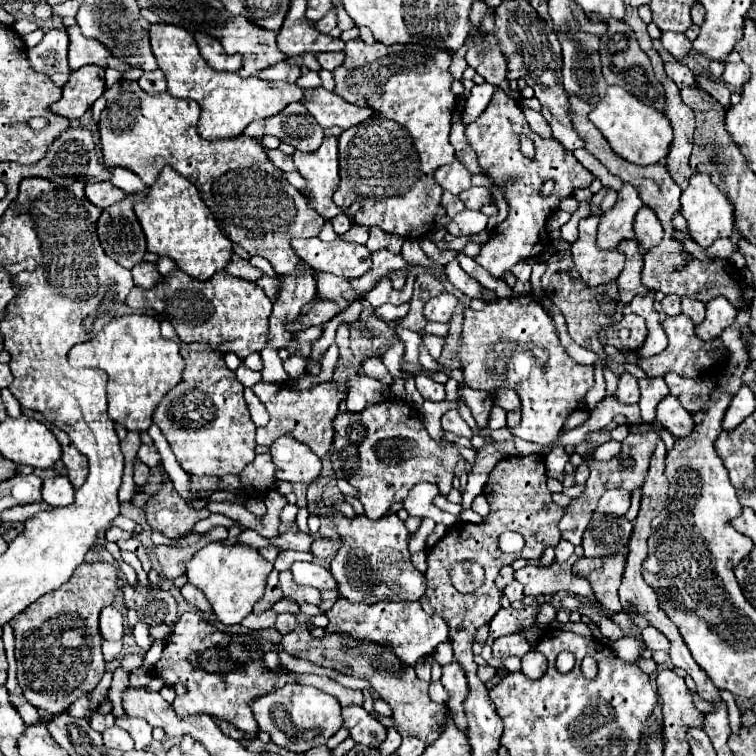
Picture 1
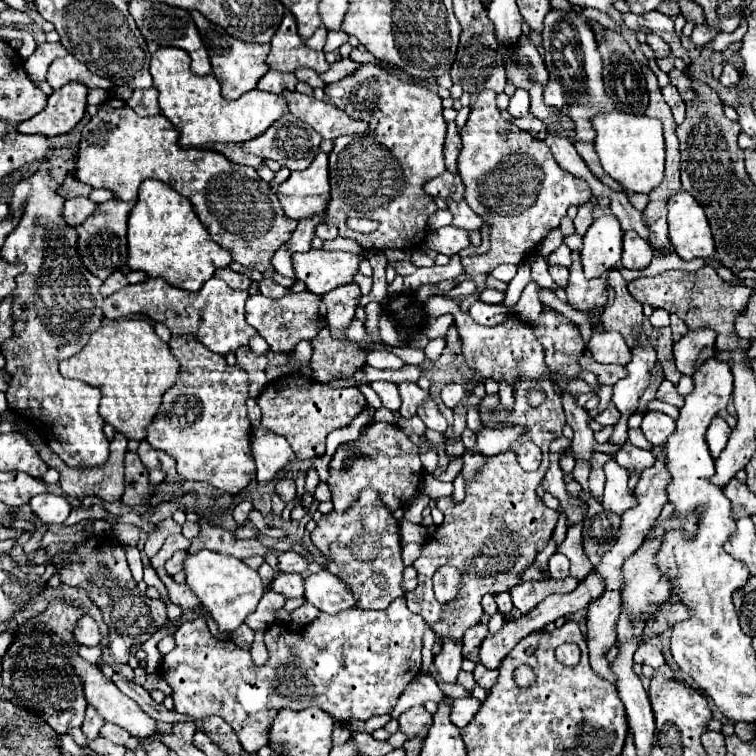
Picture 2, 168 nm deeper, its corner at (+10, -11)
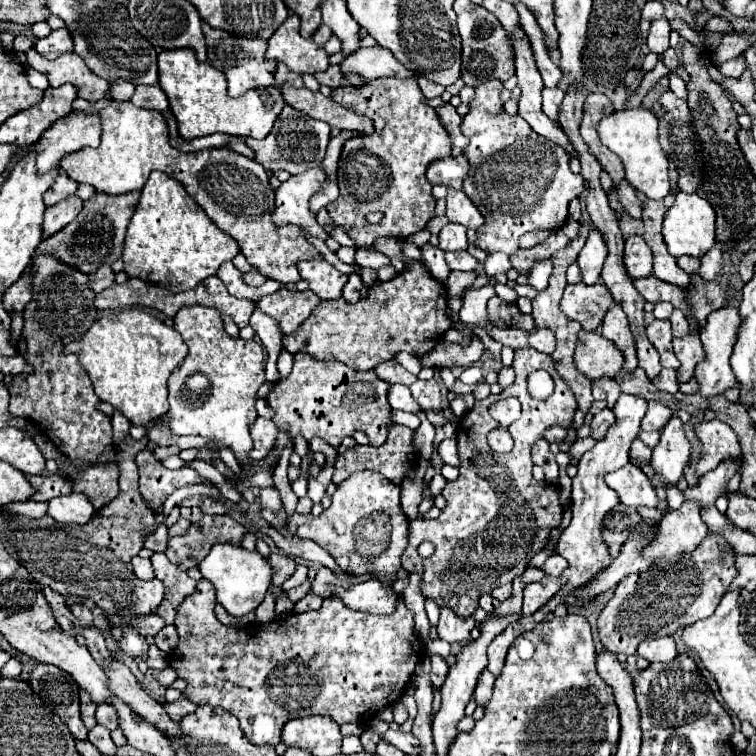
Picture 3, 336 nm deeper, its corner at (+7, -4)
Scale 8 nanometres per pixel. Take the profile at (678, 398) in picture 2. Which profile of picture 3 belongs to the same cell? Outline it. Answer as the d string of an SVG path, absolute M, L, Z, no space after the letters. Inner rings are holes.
M661 369L661 373L653 379L653 385L657 387L657 389L663 389L663 391L667 391L667 393L677 393L679 391L679 385L677 385L677 381L675 381L675 371L673 369Z

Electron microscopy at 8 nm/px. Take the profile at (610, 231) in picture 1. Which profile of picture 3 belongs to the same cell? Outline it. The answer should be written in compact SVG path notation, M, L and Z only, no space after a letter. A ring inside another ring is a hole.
M595 229L591 231L585 247L579 253L579 267L581 267L581 279L585 285L593 285L597 283L597 279L601 277L601 269L603 269L603 261L607 257L607 247L605 241L601 237L601 233Z

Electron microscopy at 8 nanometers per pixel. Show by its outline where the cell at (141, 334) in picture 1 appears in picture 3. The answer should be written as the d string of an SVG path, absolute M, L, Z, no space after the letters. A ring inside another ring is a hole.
M127 309L127 311L99 317L81 339L67 345L67 351L75 353L79 357L79 363L89 373L93 387L95 387L95 395L101 401L111 403L133 425L147 425L147 423L159 419L169 409L167 379L173 373L173 369L185 359L187 345L183 343L181 335L173 327L167 327L163 321L155 319L153 315L149 315L141 309Z

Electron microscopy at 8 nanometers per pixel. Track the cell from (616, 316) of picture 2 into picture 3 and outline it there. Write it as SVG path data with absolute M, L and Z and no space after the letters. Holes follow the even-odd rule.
M613 305L605 319L603 319L603 325L601 325L601 335L609 341L613 341L623 357L625 357L625 363L623 363L623 369L625 373L633 371L637 367L637 355L635 355L635 341L633 341L633 335L629 331L629 323L627 323L627 317L625 313L621 311L621 305Z

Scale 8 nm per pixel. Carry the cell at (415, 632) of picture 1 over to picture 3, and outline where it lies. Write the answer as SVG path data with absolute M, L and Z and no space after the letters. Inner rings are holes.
M201 579L197 583L197 589L185 597L185 601L179 605L177 611L177 619L175 619L175 627L179 631L179 645L173 651L169 665L179 673L181 679L187 681L187 689L183 691L191 701L195 701L197 705L217 705L221 709L225 709L227 713L235 715L241 721L241 729L247 735L247 739L253 745L277 745L281 743L281 729L287 721L297 719L297 717L309 717L309 715L329 715L333 721L337 721L339 725L343 723L359 723L363 725L367 719L371 719L373 715L377 715L377 709L389 707L395 701L401 699L401 695L405 693L407 683L411 681L411 675L417 667L417 663L421 661L425 647L423 643L415 637L415 623L413 623L413 613L405 607L405 603L401 603L397 607L397 611L393 615L371 615L371 613L361 613L361 611L353 611L349 609L343 601L337 601L337 597L327 597L323 599L321 609L317 611L307 611L307 613L293 613L285 617L285 625L281 621L273 621L269 623L269 627L261 627L261 625L253 625L247 629L237 629L237 627L225 627L217 617L215 617L215 607L217 599L215 599L215 589L213 585L209 585L209 581Z

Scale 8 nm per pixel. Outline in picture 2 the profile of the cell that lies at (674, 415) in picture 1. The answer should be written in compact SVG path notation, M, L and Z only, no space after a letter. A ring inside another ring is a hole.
M648 412L644 414L644 420L642 420L642 432L644 436L654 444L654 446L664 446L668 436L674 434L674 428L676 428L676 422L664 414L664 412Z

